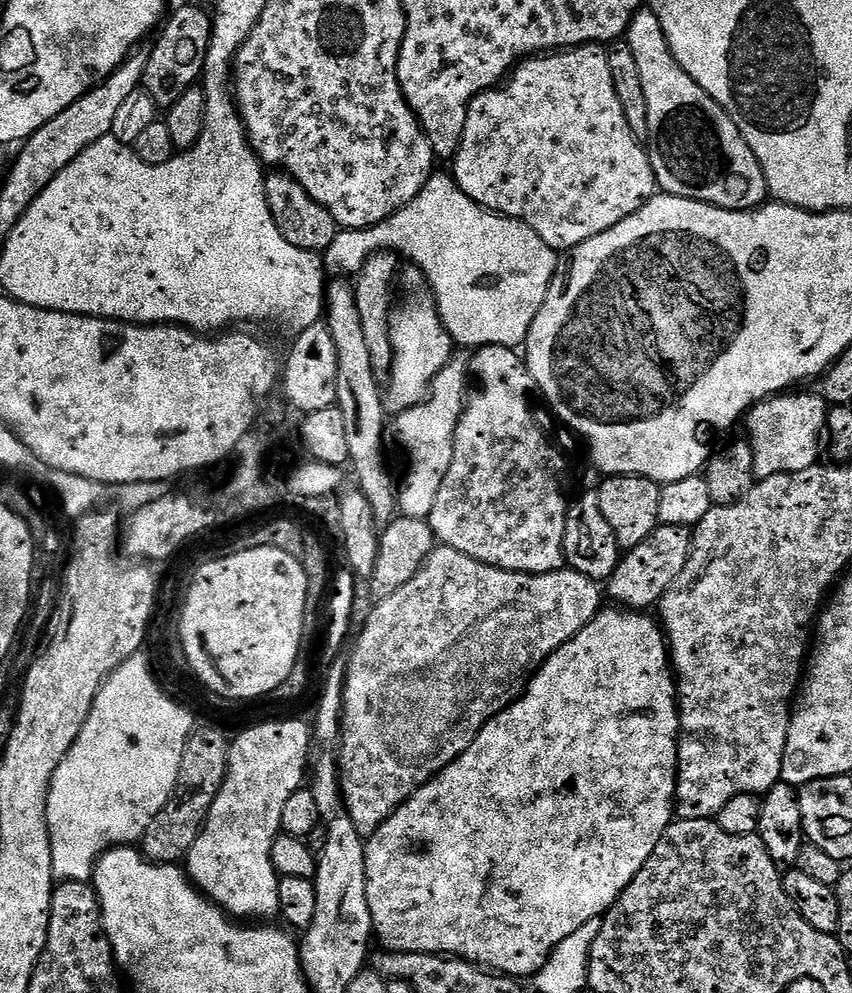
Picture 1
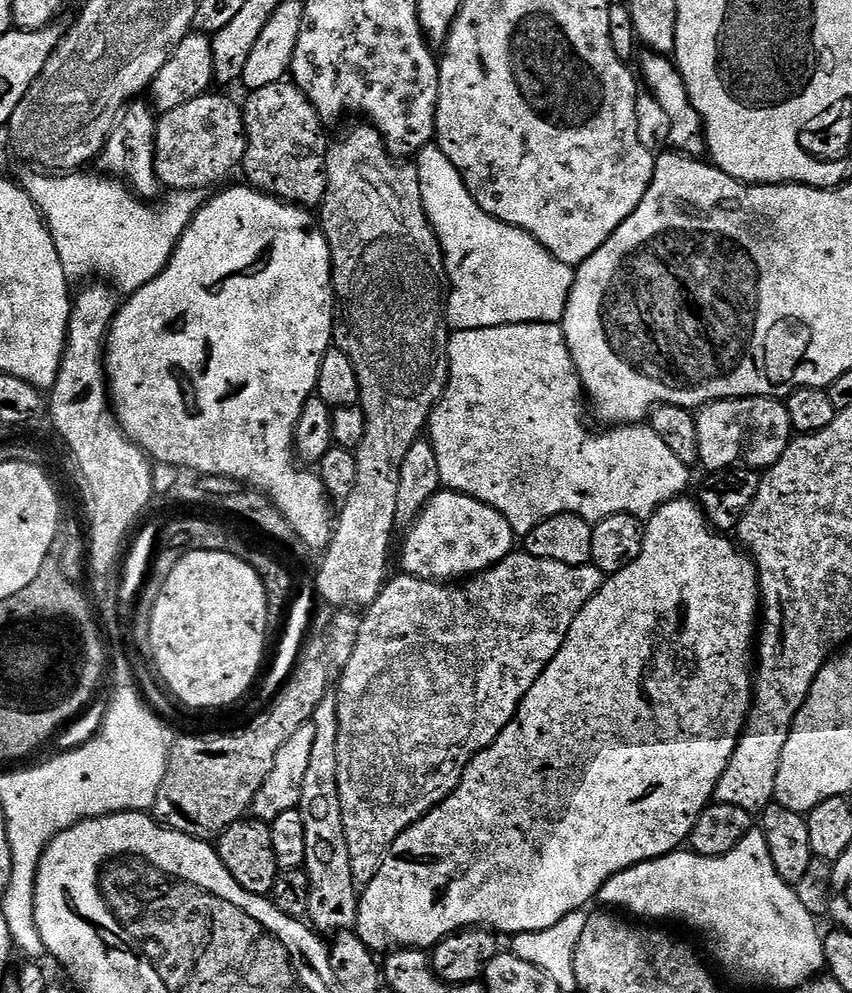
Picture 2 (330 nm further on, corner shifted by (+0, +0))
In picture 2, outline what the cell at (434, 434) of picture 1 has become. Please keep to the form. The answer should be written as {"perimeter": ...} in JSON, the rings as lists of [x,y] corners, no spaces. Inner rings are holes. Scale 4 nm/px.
{"perimeter":[[[507,324],[506,326],[498,326],[497,328],[479,328],[478,330],[462,330],[461,332],[453,331],[448,337],[448,386],[444,390],[444,395],[441,396],[435,408],[432,410],[432,415],[428,417],[428,427],[426,429],[427,439],[432,441],[434,446],[434,454],[438,454],[438,471],[442,473],[442,485],[449,492],[461,492],[470,498],[474,498],[478,502],[482,502],[486,506],[490,506],[494,510],[498,510],[498,514],[502,514],[506,518],[506,522],[510,522],[513,533],[517,537],[522,538],[526,534],[530,534],[530,530],[534,530],[534,526],[538,526],[538,522],[542,522],[551,516],[558,514],[566,514],[567,512],[574,512],[581,516],[583,520],[597,521],[606,518],[610,514],[630,514],[631,516],[638,516],[647,518],[652,513],[658,511],[666,502],[683,497],[684,492],[688,488],[688,472],[690,472],[689,465],[683,464],[673,452],[670,451],[670,446],[666,446],[666,442],[662,442],[662,438],[658,438],[656,431],[647,423],[641,422],[639,424],[621,424],[619,426],[609,427],[604,430],[604,433],[599,436],[596,432],[588,432],[588,428],[584,425],[584,404],[586,408],[586,393],[584,385],[580,382],[580,376],[576,373],[576,367],[572,361],[572,355],[568,349],[568,343],[564,337],[564,329],[560,324]]]}

